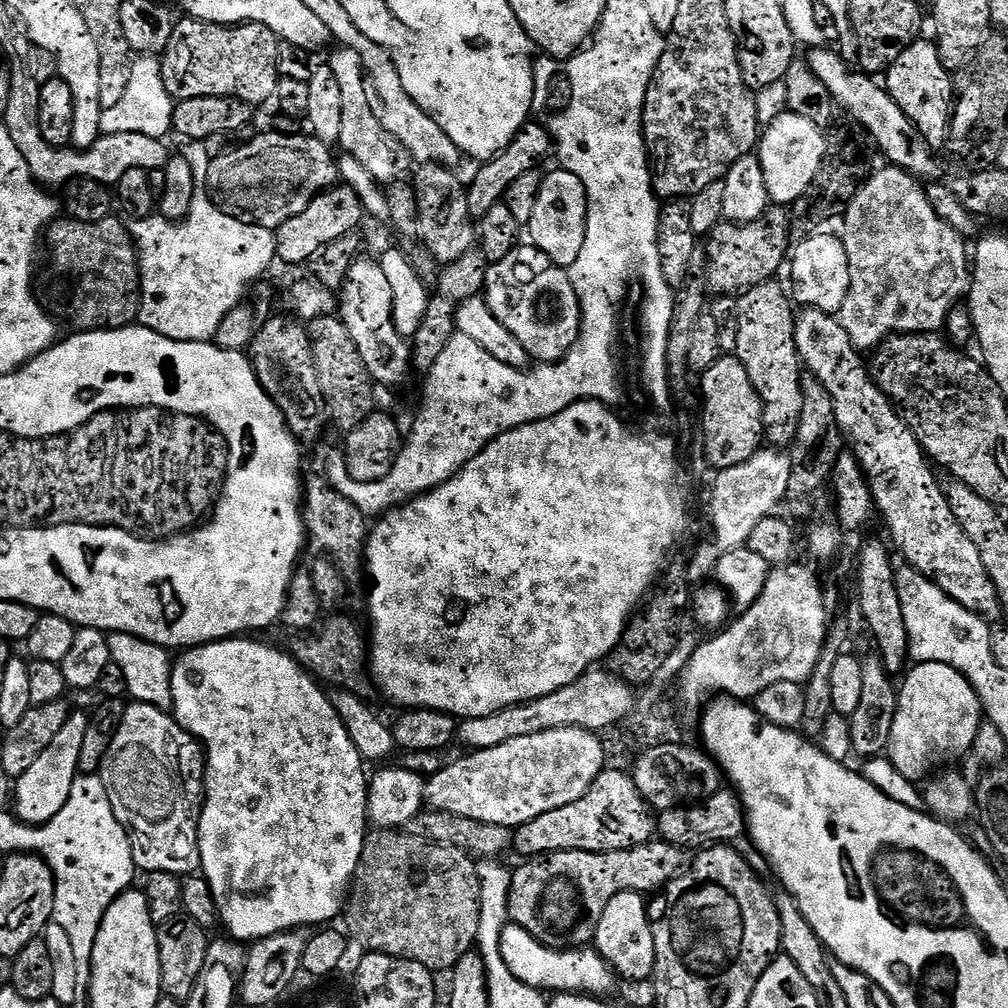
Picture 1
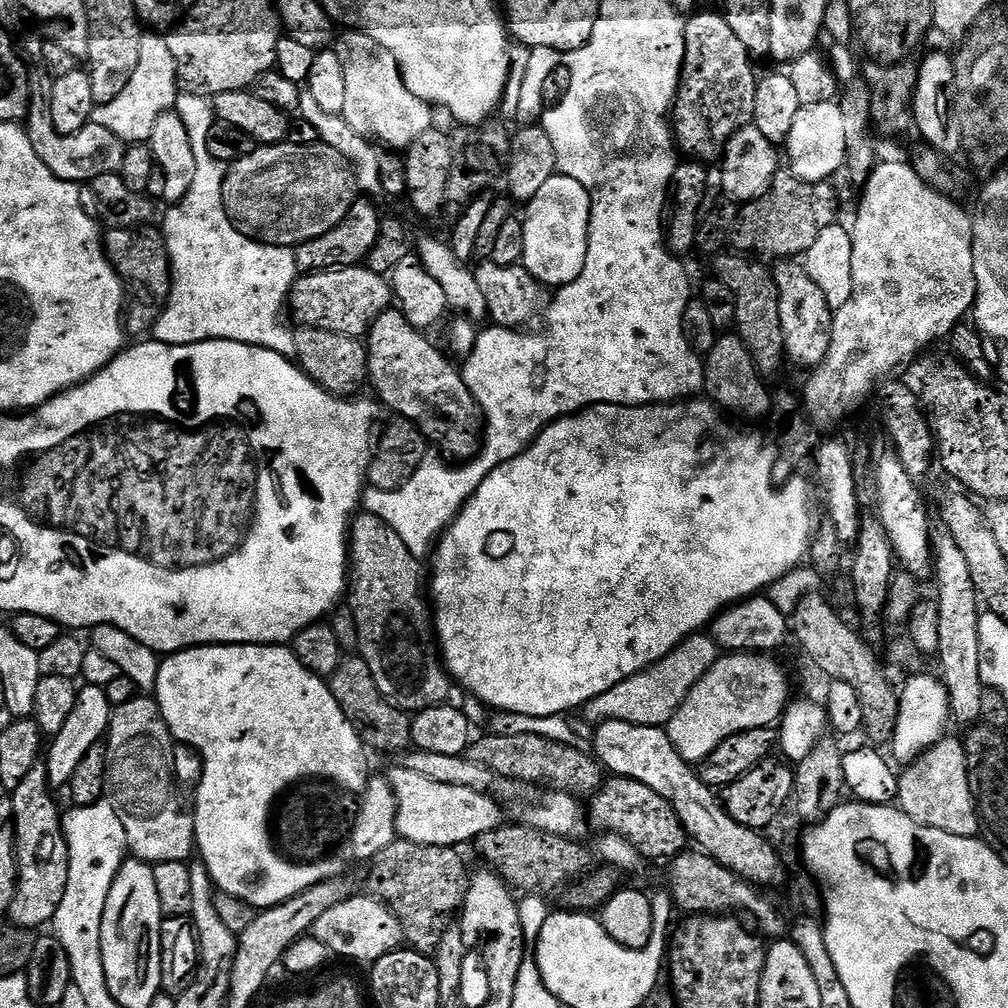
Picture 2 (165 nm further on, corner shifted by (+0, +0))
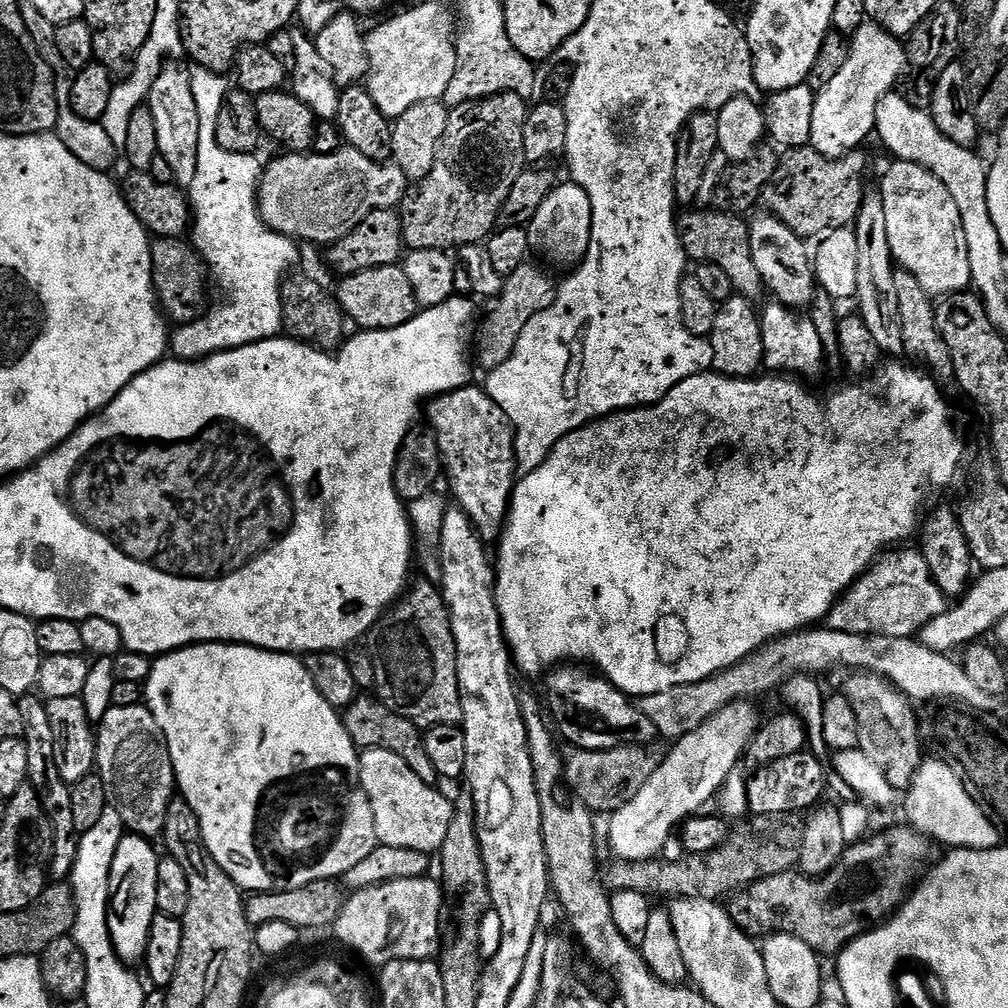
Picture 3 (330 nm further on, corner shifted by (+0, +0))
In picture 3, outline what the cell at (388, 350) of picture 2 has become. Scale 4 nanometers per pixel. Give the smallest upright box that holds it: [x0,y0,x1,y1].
[426,387,518,546]

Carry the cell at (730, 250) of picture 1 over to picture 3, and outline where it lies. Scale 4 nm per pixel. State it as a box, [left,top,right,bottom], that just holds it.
[762,146,868,238]

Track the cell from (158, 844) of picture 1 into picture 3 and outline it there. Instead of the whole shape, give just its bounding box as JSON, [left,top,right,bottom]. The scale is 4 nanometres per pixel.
[96,703,177,838]

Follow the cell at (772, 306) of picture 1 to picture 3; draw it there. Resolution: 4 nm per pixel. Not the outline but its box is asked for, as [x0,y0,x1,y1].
[678,210,766,302]

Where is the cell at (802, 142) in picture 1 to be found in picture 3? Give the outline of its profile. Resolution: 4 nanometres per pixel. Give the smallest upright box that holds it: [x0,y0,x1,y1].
[811,22,906,158]

